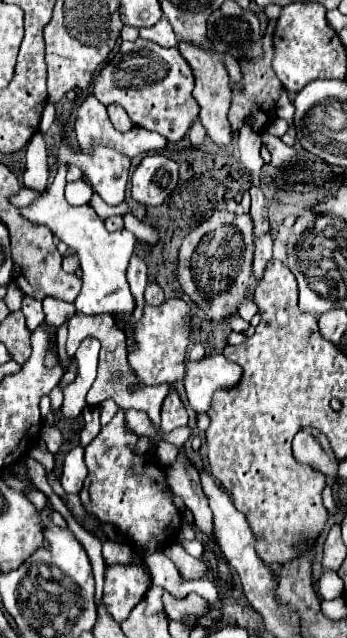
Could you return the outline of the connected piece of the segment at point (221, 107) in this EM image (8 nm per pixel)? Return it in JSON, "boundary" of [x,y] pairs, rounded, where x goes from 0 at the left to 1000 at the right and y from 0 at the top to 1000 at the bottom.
{"boundary":[[[516,66],[510,72],[527,85],[527,91],[545,97],[545,103],[556,107],[562,116],[562,141],[556,150],[579,166],[579,194],[597,204],[597,213],[614,223],[637,223],[637,226],[677,226],[683,223],[683,210],[677,204],[666,204],[666,191],[660,191],[660,166],[666,166],[666,125],[654,116],[654,107],[637,94],[637,85],[614,82],[614,78],[591,78],[591,75],[568,75],[550,72],[539,66]]]}

